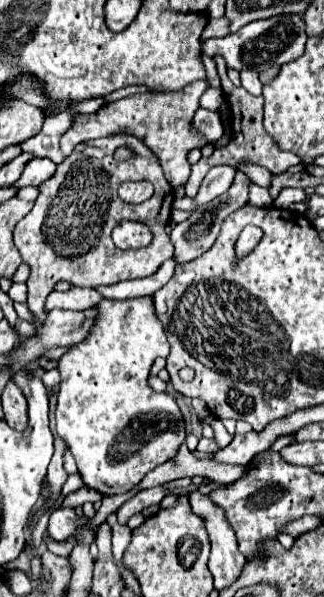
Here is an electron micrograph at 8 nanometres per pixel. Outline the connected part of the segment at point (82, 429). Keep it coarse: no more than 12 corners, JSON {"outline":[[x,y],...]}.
{"outline":[[151,297],[97,305],[59,361],[57,435],[87,487],[131,491],[187,437],[149,369]]}

